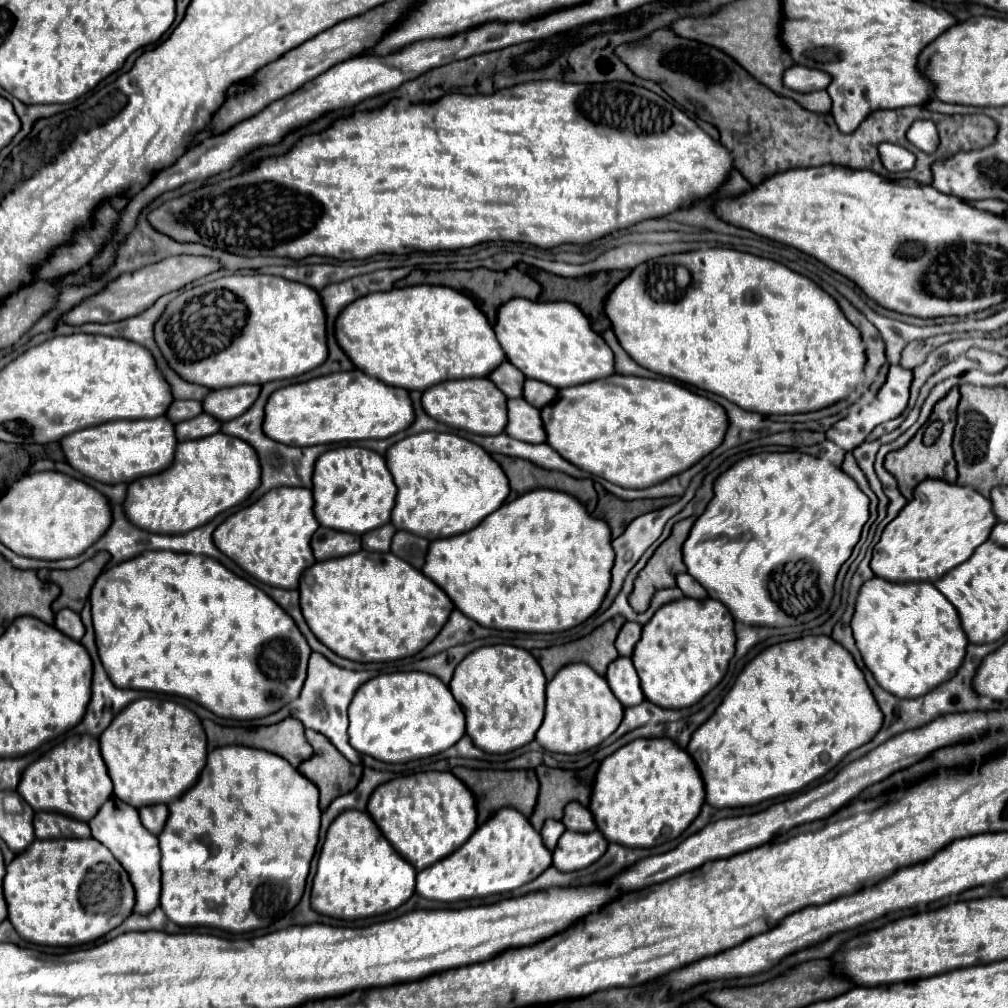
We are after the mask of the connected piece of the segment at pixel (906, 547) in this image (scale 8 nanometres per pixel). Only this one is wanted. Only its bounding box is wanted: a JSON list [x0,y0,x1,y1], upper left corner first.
[871,480,997,582]

